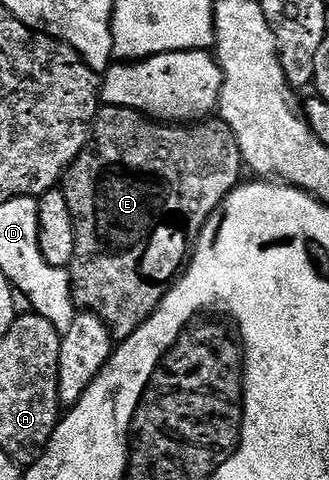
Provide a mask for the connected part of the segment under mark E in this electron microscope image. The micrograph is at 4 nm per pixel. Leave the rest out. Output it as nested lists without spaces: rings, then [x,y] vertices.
[[[101,105],[96,124],[92,128],[92,137],[88,139],[88,145],[83,152],[72,162],[72,166],[64,174],[62,189],[66,196],[66,204],[70,204],[70,216],[74,216],[74,232],[76,243],[74,244],[74,260],[67,267],[68,278],[72,282],[72,302],[80,305],[84,312],[97,314],[106,324],[113,339],[123,340],[134,336],[138,328],[142,328],[144,321],[151,314],[160,309],[162,300],[176,285],[179,278],[184,277],[184,267],[190,261],[190,255],[194,249],[196,238],[202,232],[206,220],[226,200],[231,190],[241,185],[240,170],[245,169],[244,158],[238,148],[238,140],[234,140],[234,132],[230,132],[228,125],[222,120],[200,120],[195,124],[161,124],[138,110],[122,108],[121,106]]]

